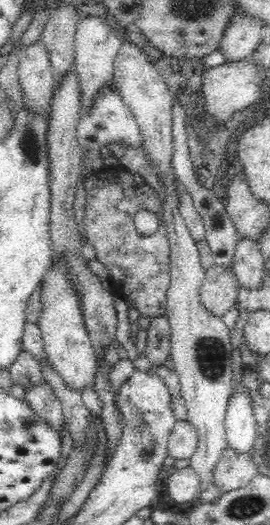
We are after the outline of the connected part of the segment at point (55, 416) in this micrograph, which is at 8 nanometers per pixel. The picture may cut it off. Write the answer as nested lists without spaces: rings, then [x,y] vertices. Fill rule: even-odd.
[[[45,379],[26,390],[25,400],[31,403],[31,409],[46,425],[61,435],[61,429],[65,424],[62,400],[56,396]]]

